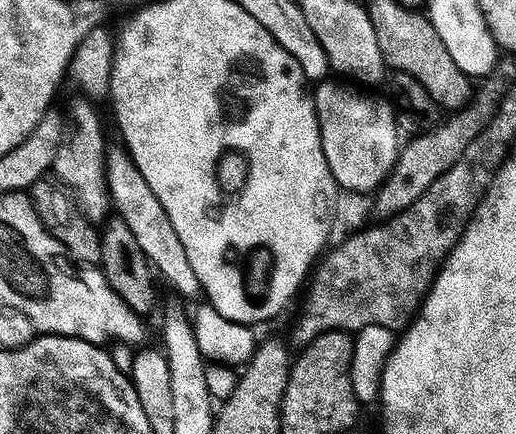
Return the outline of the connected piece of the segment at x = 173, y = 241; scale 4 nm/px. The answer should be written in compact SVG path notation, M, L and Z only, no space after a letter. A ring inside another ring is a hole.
M110 148L106 152L105 178L109 188L109 200L116 216L121 217L127 227L131 227L131 235L135 235L139 247L143 247L143 255L147 255L150 265L177 288L179 296L200 298L202 292L199 275L195 275L195 267L191 267L191 259L187 259L187 251L183 251L183 243L179 243L179 235L175 235L175 227L171 227L171 219L167 219L163 203L155 199L155 191L151 191L147 179L143 179L139 167L135 167L128 149Z

